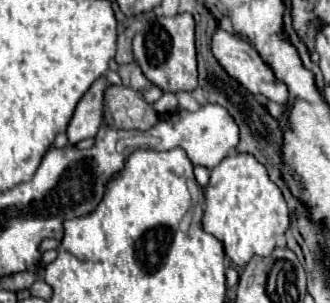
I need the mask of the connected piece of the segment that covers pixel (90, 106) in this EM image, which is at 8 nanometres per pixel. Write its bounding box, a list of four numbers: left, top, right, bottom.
[66,77,108,145]

